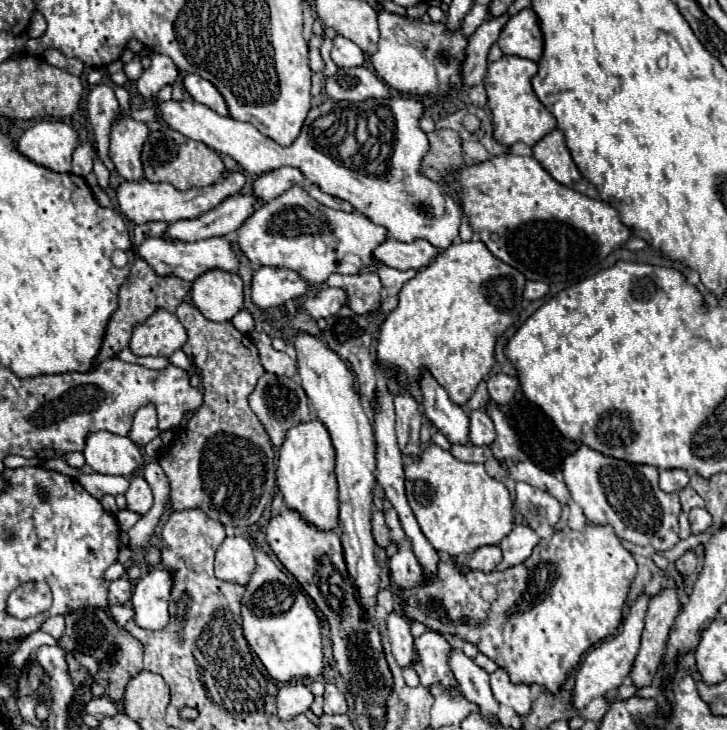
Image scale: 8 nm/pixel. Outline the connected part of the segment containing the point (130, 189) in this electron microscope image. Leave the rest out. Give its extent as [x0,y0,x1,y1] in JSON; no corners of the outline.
[117,171,247,223]

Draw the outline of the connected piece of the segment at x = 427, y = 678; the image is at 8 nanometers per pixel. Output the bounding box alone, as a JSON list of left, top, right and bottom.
[415,631,459,691]

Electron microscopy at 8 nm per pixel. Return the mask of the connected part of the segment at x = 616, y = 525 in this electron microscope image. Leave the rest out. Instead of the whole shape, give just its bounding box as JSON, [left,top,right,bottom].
[563,445,679,551]

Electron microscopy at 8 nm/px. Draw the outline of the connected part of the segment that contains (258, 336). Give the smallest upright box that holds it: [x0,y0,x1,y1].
[251,333,297,377]

